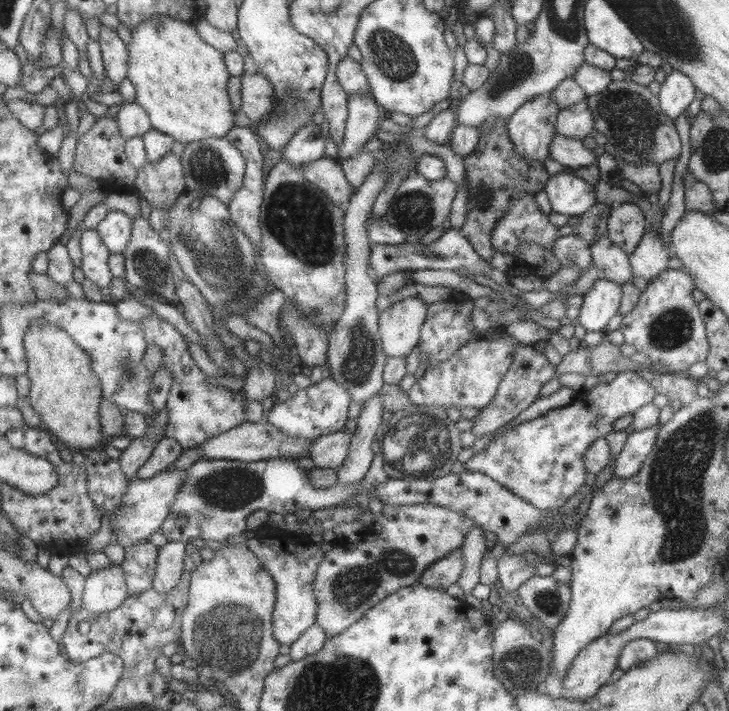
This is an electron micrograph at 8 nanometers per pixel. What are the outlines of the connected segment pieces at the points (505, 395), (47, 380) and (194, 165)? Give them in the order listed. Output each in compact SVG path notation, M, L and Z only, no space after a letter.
M516 340L514 356L512 357L514 362L512 362L510 370L503 375L497 395L491 399L485 408L479 409L478 415L472 419L473 428L471 432L477 438L485 436L485 434L493 432L495 428L503 426L505 422L513 420L513 416L517 416L521 410L525 410L537 398L539 388L554 378L555 366L545 359L545 355L541 352L541 344L526 345Z
M38 320L25 335L32 388L28 400L39 414L42 427L51 432L63 447L86 454L108 440L102 429L102 380L94 371L91 357L62 328Z
M227 137L207 138L203 141L191 143L185 146L181 156L190 191L195 191L207 198L216 197L229 205L237 192L244 186L247 161Z

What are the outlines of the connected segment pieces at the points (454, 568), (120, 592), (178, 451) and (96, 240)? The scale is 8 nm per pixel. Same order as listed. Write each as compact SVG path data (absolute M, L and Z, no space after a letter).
M461 546L429 567L423 573L420 583L431 588L447 589L461 579L464 570L465 555Z
M111 563L86 577L83 607L95 616L118 610L129 598L129 585L122 564Z
M169 436L160 438L160 443L155 447L151 458L138 470L137 479L150 479L160 472L167 470L179 460L186 451L177 440Z
M85 230L81 239L82 257L81 269L86 280L95 283L99 288L110 287L114 273L110 269L110 249L103 243L100 232Z

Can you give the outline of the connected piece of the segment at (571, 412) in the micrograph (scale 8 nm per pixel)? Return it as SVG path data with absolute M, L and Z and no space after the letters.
M618 372L611 382L593 385L591 390L587 389L584 393L576 394L569 404L548 410L532 420L517 424L504 434L495 436L483 451L473 454L464 466L498 481L503 488L510 489L539 510L556 510L573 494L577 494L585 484L585 475L588 472L585 470L583 459L591 443L596 438L607 436L612 431L613 422L617 418L633 414L638 408L651 403L655 394L651 384L642 377L641 373Z

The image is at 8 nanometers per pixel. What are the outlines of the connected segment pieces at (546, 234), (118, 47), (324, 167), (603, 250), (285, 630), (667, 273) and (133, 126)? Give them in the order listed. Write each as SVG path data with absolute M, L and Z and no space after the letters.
M523 193L518 199L515 199L503 216L498 218L491 234L491 247L494 253L499 252L506 255L512 255L515 258L517 247L519 245L537 245L541 249L551 251L555 241L560 238L558 227L553 226L549 221L549 216L538 208L533 193Z
M101 26L99 42L104 54L106 75L115 84L116 88L121 86L121 82L128 78L130 67L130 50L127 44L119 38L115 28Z
M324 157L311 164L305 164L301 170L307 180L321 188L342 206L346 206L356 193L349 180L345 178L343 166L337 159Z
M606 236L595 241L589 248L592 263L599 279L610 280L621 286L632 280L629 255Z
M271 526L247 529L247 546L257 555L263 568L271 573L277 583L277 606L275 608L275 638L281 645L293 645L309 628L317 624L319 604L315 596L315 579L322 566L326 553L319 544L306 535L292 533L284 529L276 530Z
M664 270L640 292L631 312L622 316L619 327L624 343L634 346L636 352L647 354L650 360L648 364L658 372L685 373L691 364L702 362L707 356L709 345L706 326L693 300L694 289L693 277L687 271Z
M125 103L114 112L119 122L121 136L125 140L131 140L135 136L145 136L153 129L149 113L141 104Z

